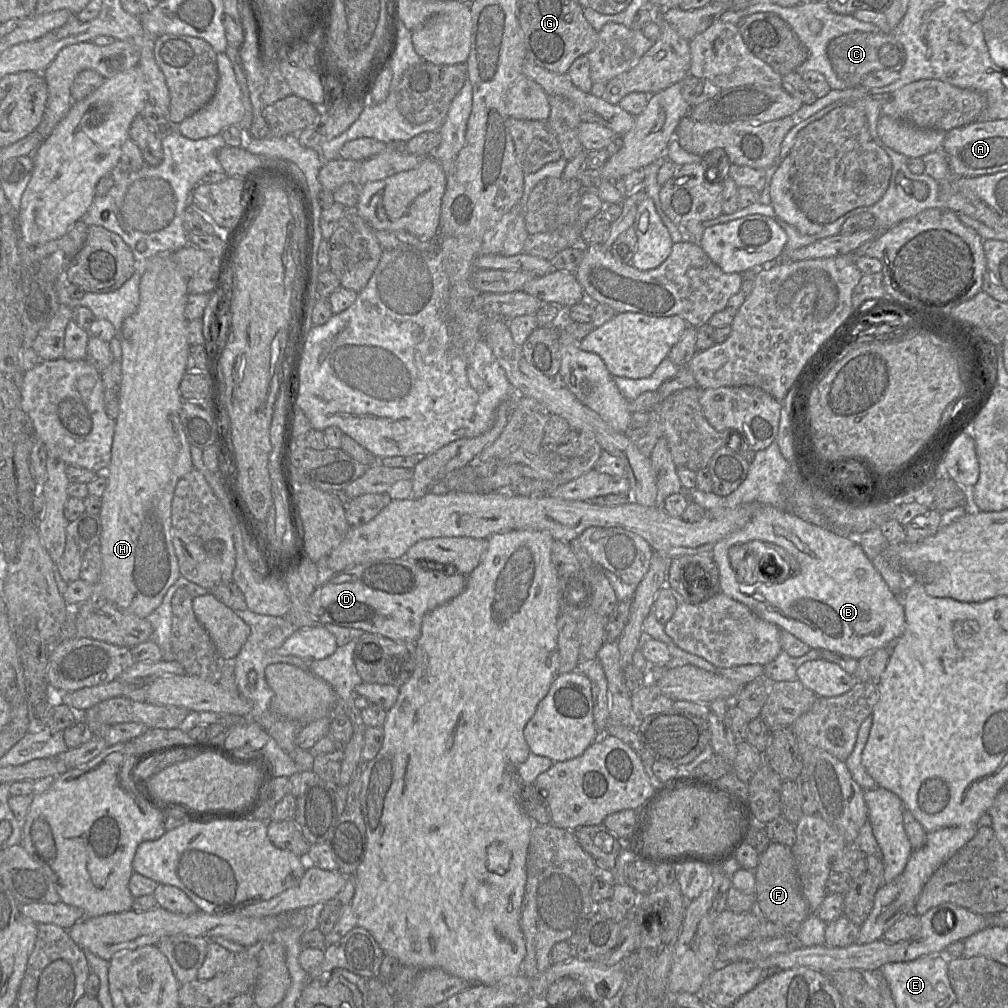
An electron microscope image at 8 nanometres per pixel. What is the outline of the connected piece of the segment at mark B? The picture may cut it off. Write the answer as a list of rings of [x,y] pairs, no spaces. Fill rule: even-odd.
[[[761,505],[746,526],[718,541],[711,556],[719,568],[721,593],[746,605],[761,619],[790,632],[812,649],[824,649],[859,659],[869,651],[897,640],[905,630],[905,612],[900,598],[890,590],[854,539],[837,535],[771,505]],[[754,540],[783,548],[797,561],[797,573],[781,583],[758,581],[748,584],[740,581],[729,560],[729,549]]]

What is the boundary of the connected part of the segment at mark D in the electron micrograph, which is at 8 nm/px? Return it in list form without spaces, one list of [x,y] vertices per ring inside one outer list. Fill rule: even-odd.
[[[404,555],[396,559],[380,559],[356,564],[333,576],[322,577],[322,583],[309,599],[309,611],[313,615],[313,620],[361,629],[396,641],[416,641],[421,633],[424,616],[461,594],[467,579],[467,576],[462,574],[446,574],[442,564],[435,566],[429,562],[424,565],[425,567],[421,567],[415,560],[410,560]]]

